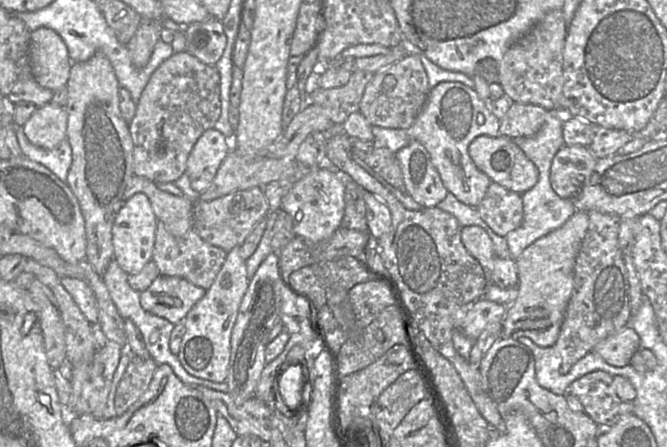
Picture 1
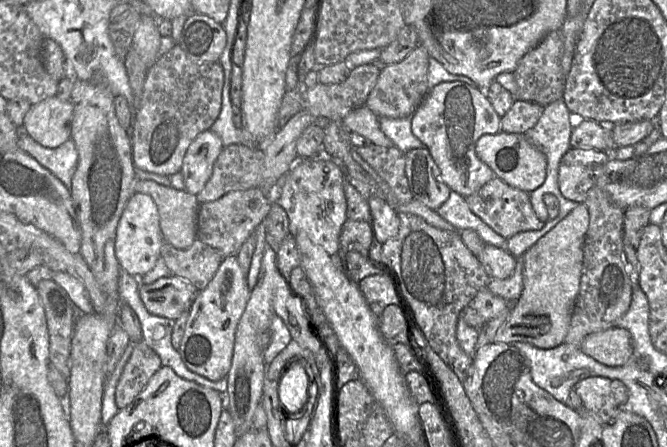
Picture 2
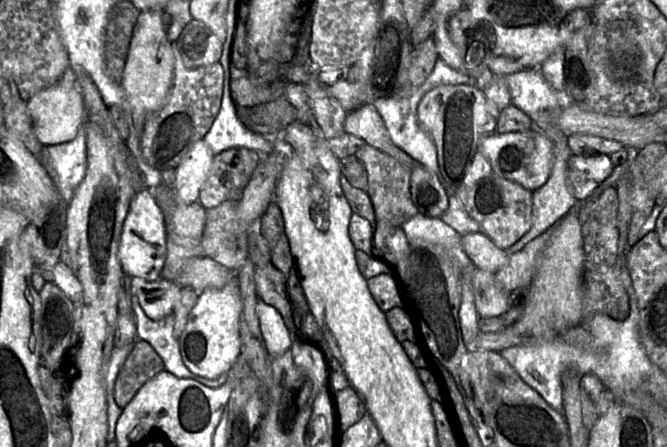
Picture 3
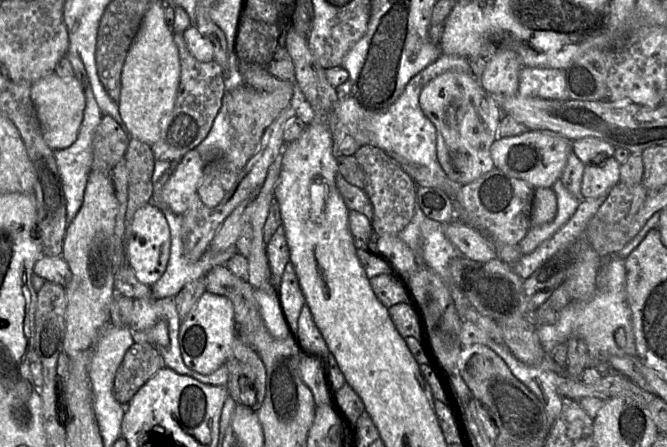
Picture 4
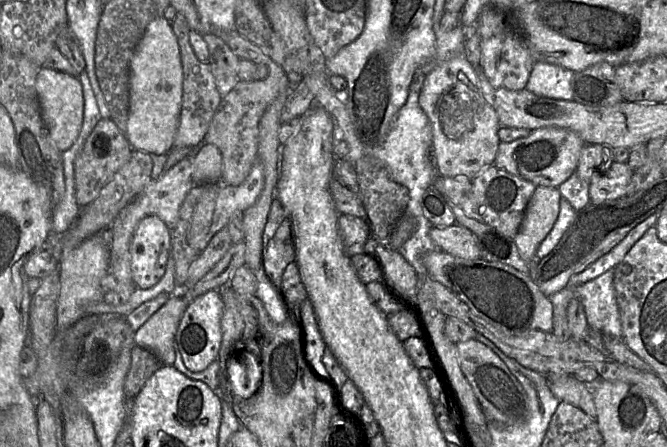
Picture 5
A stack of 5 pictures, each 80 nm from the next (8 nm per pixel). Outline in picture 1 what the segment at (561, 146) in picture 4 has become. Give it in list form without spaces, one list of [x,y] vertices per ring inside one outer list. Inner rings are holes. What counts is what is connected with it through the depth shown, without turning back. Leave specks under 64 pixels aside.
[[[478,136],[469,145],[468,153],[476,167],[485,173],[492,182],[510,191],[523,194],[532,189],[538,182],[538,168],[512,138],[507,136]]]

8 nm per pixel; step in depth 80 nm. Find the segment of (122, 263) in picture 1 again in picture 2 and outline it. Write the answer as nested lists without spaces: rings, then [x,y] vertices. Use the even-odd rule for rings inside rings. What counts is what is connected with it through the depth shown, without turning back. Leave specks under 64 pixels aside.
[[[134,193],[128,200],[116,229],[115,256],[122,269],[135,279],[149,272],[160,258],[163,235],[159,214],[153,199],[144,193]]]

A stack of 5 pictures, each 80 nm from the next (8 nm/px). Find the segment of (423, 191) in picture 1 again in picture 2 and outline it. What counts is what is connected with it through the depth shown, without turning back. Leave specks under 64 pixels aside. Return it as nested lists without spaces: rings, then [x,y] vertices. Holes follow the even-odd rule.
[[[426,147],[404,154],[405,173],[413,199],[437,210],[448,200],[451,189],[444,183],[440,170]]]

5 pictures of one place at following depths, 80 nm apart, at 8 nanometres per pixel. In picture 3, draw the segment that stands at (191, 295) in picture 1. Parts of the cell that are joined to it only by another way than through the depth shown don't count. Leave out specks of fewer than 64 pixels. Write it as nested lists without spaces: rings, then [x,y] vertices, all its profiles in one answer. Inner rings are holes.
[[[128,277],[130,293],[134,295],[145,314],[159,320],[173,314],[182,286],[175,281],[159,278],[149,282],[140,277]]]

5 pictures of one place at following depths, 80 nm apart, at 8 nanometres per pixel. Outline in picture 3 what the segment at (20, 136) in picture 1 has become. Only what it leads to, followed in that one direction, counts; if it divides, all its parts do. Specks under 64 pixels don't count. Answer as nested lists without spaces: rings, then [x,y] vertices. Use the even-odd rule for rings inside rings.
[[[82,125],[75,138],[69,142],[47,146],[46,153],[59,177],[58,191],[65,203],[69,203],[82,182],[87,168],[86,133]]]

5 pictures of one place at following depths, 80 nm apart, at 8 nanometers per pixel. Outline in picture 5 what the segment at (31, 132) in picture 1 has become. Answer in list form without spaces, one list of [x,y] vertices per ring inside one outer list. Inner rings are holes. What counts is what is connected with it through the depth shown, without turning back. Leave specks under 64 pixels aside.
[[[42,67],[36,80],[36,92],[48,135],[55,147],[63,153],[74,144],[81,129],[84,114],[82,84],[77,76]]]

